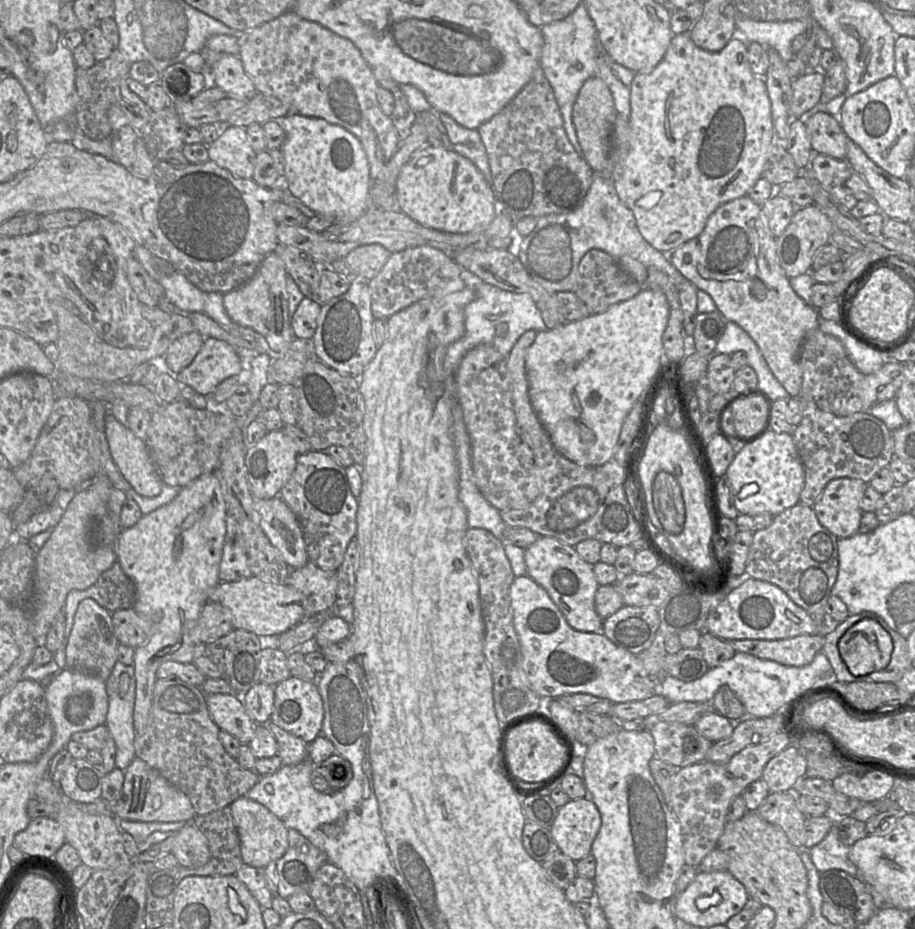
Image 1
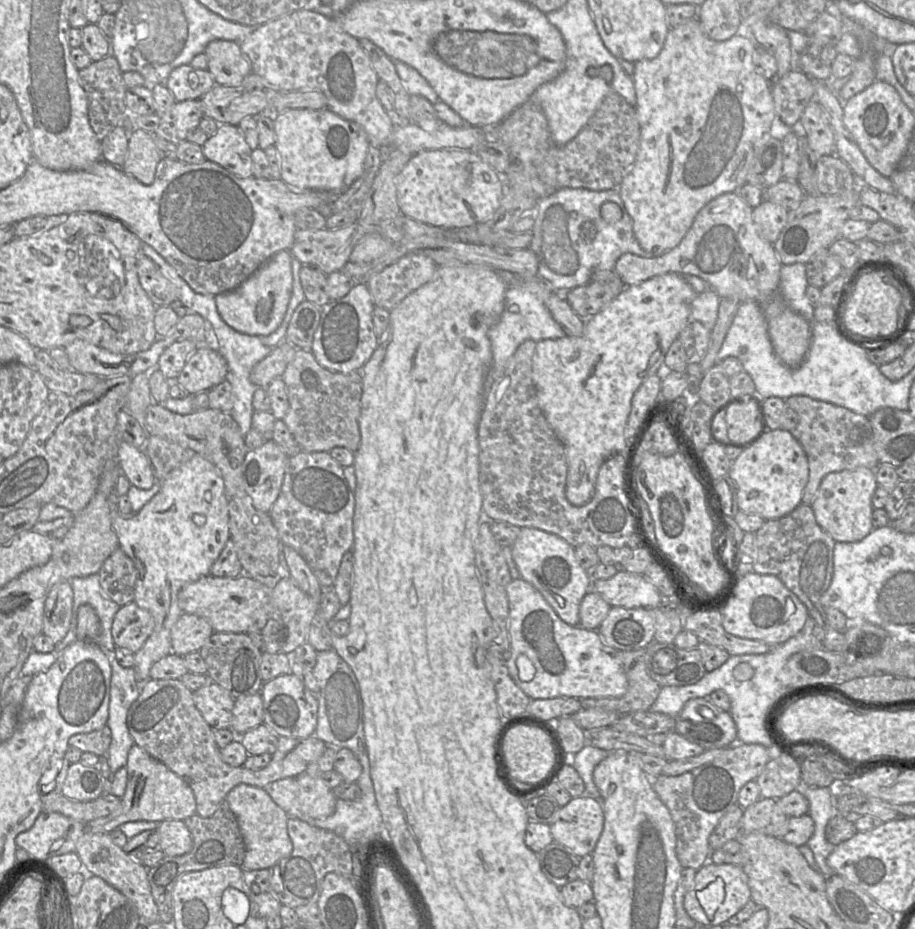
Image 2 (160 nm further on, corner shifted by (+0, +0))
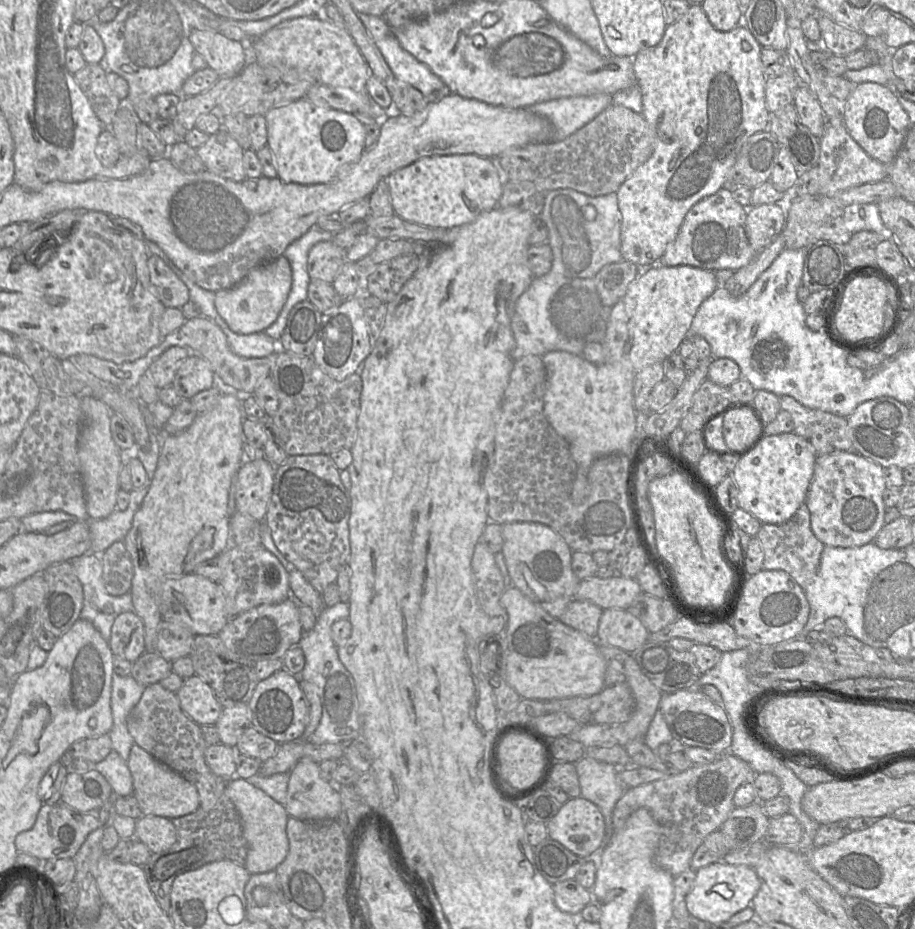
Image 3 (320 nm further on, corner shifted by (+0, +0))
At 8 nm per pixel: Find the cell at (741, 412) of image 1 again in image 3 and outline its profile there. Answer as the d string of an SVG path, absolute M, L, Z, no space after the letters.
M735 409L723 417L724 441L731 451L742 451L757 437L759 425L748 409Z

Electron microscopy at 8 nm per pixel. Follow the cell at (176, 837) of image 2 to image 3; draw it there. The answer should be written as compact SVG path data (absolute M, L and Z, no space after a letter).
M142 815L136 820L134 838L144 843L152 853L158 853L174 845L177 830L172 819Z

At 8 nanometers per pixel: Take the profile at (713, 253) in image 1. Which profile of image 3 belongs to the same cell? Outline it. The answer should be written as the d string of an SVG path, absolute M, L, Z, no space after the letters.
M722 187L716 193L707 196L693 205L680 226L677 236L667 246L666 251L656 265L669 267L687 265L709 271L729 269L737 271L750 263L757 252L750 246L745 233L745 221L748 208L740 205L732 196L733 187Z

